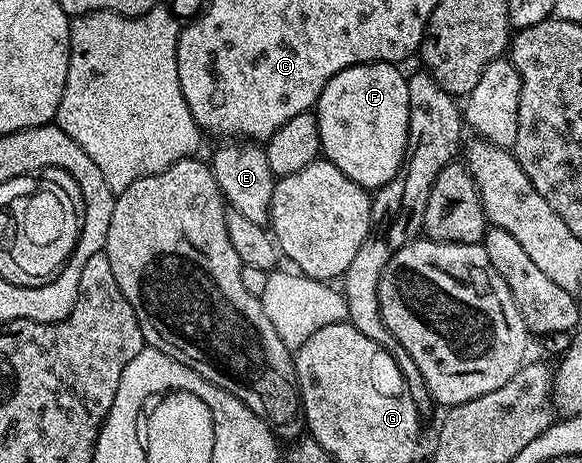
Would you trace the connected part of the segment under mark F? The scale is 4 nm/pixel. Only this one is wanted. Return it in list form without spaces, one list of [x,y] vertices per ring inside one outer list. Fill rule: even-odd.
[[[360,63],[335,73],[317,98],[321,155],[370,193],[386,187],[405,159],[409,80],[401,70],[395,63]]]

